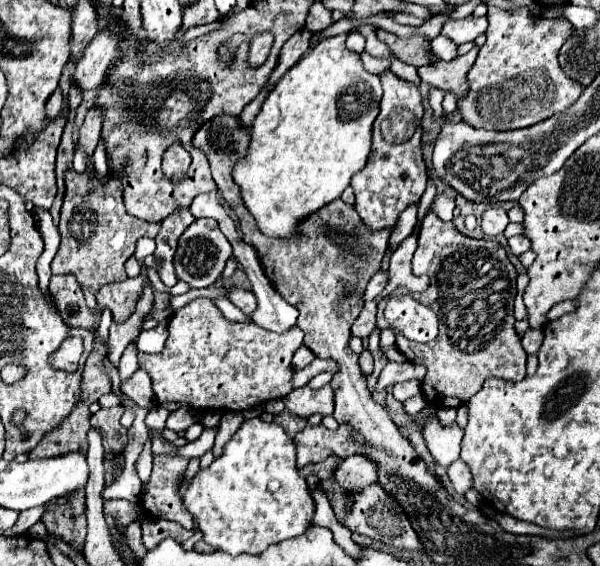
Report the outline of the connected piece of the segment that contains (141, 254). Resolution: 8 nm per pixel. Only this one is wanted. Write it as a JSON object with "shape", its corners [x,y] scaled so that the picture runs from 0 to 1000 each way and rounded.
{"shape":[[[238,419],[228,426],[222,451],[228,459],[238,461],[245,452],[253,451],[258,440],[260,431],[257,422]]]}

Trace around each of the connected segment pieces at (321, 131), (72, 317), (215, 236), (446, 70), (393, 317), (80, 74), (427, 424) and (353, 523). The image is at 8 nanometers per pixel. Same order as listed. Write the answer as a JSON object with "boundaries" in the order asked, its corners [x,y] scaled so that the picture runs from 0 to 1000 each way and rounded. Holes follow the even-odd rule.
{"boundaries":[[[[578,60],[538,67],[515,88],[472,138],[448,159],[435,198],[418,219],[418,247],[408,279],[388,293],[388,318],[402,332],[402,350],[425,385],[432,406],[448,420],[495,420],[495,399],[548,357],[562,353],[582,329],[588,307],[602,304],[618,269],[622,212],[632,201],[635,145],[615,131],[598,99],[575,81]]],[[[85,488],[82,519],[105,569],[112,569],[115,576],[135,576],[145,583],[158,583],[158,576],[168,565],[168,555],[155,555],[145,544],[135,505],[122,488]]],[[[332,385],[298,420],[298,435],[292,449],[295,491],[312,498],[318,509],[345,509],[365,491],[382,452],[385,452],[385,431],[365,406],[362,392],[355,385]]],[[[788,85],[788,88],[782,88],[782,95],[762,99],[752,110],[728,106],[728,113],[715,113],[715,117],[705,117],[705,120],[695,120],[695,131],[715,152],[742,159],[742,163],[755,163],[765,173],[772,173],[782,163],[778,127],[785,124],[785,117],[792,110],[795,92],[798,92],[798,85]]],[[[655,523],[642,541],[642,562],[688,604],[718,604],[728,594],[728,555],[685,523]]],[[[162,60],[128,110],[122,148],[135,159],[158,159],[172,141],[172,131],[185,120],[185,110],[198,102],[195,78],[198,71],[185,67],[185,60]]],[[[722,731],[708,746],[702,746],[702,767],[708,777],[712,795],[732,816],[735,823],[748,823],[755,813],[765,809],[765,792],[772,777],[772,760],[762,749],[738,753],[732,739]],[[715,763],[715,777],[708,777],[708,767]]],[[[622,852],[622,855],[612,859],[612,862],[605,862],[602,869],[588,873],[585,908],[568,919],[568,929],[582,933],[585,940],[615,947],[615,951],[622,951],[622,954],[628,954],[628,958],[652,961],[652,965],[658,965],[658,968],[702,972],[702,958],[698,958],[692,936],[685,933],[682,919],[672,912],[672,898],[668,898],[662,887],[655,887],[655,883],[648,887],[645,869],[642,869],[628,852]]]]}

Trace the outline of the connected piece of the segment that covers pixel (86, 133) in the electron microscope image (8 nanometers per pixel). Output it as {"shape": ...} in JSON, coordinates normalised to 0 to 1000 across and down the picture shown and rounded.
{"shape":[[[148,191],[142,216],[132,230],[132,258],[125,265],[125,283],[122,283],[122,300],[142,300],[142,283],[148,272],[155,272],[162,251],[165,251],[165,223],[168,223],[168,194],[165,191]]]}

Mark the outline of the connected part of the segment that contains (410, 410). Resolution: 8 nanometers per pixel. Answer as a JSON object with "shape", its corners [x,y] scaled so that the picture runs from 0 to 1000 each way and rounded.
{"shape":[[[695,696],[695,700],[678,703],[678,707],[672,710],[672,721],[675,721],[675,728],[678,728],[682,735],[692,735],[692,731],[695,731],[695,728],[702,728],[708,717],[712,717],[712,710],[708,710],[705,696]]]}

